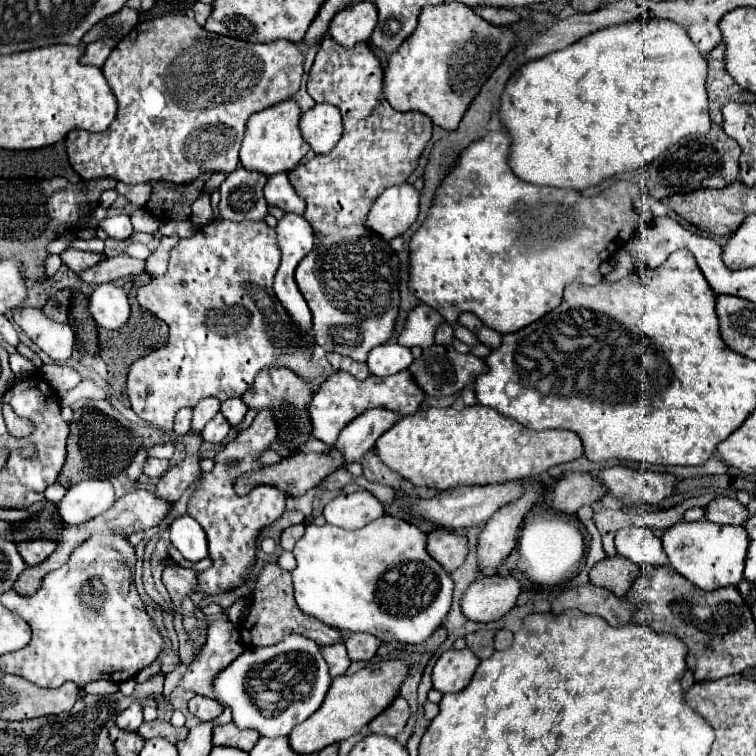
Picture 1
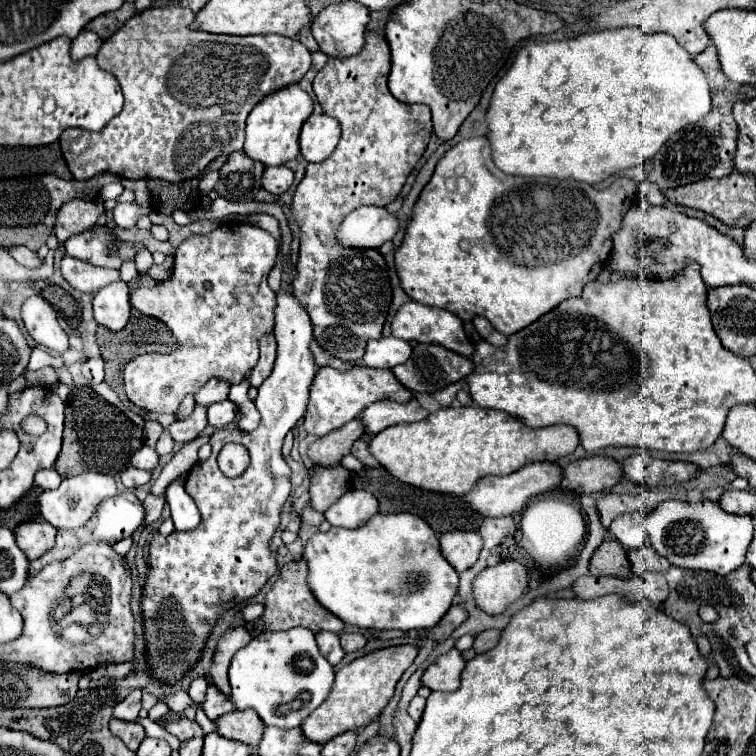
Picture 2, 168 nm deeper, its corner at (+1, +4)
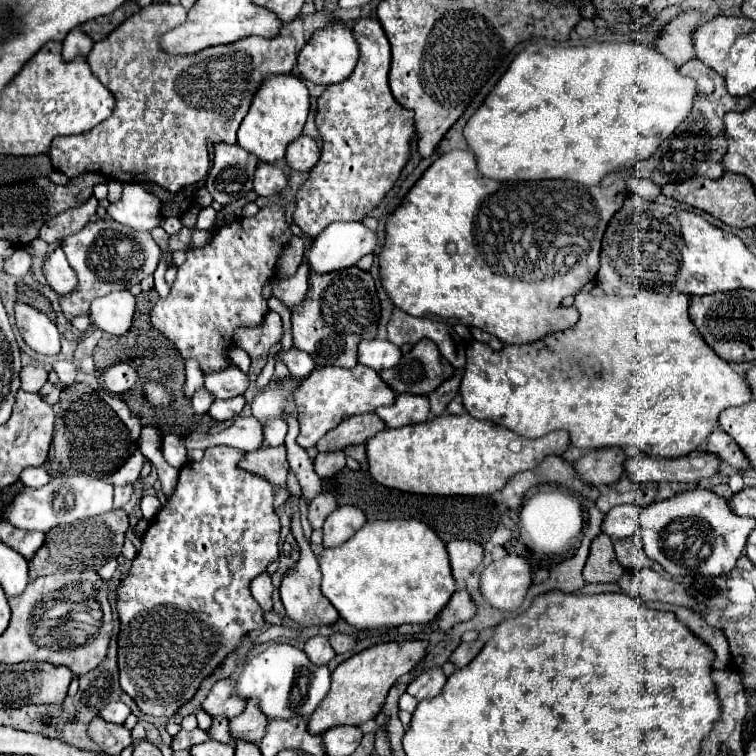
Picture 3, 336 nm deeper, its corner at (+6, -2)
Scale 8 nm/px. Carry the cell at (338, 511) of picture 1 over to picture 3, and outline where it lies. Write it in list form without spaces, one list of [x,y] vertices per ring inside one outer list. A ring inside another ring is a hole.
[[[356,506],[336,508],[324,522],[324,548],[336,548],[356,534],[366,522],[364,514]]]

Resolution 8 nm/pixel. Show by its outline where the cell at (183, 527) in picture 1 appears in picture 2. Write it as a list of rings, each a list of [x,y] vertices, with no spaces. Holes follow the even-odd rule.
[[[177,480],[171,482],[165,496],[167,496],[167,504],[171,508],[171,518],[173,518],[175,530],[189,532],[199,526],[201,514],[199,514],[195,502],[191,500],[191,496],[185,492],[181,482],[177,482]]]

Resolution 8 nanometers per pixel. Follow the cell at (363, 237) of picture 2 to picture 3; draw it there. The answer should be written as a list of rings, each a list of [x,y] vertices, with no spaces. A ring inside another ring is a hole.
[[[334,222],[314,238],[308,250],[308,268],[318,274],[344,270],[374,248],[376,234],[362,222]]]

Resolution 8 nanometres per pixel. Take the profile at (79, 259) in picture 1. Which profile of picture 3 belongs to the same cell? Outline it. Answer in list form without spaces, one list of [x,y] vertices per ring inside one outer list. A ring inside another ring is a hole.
[[[112,218],[88,222],[80,232],[64,238],[62,248],[70,266],[78,274],[78,286],[70,294],[60,296],[60,308],[68,322],[72,322],[76,316],[90,314],[90,302],[94,298],[106,296],[114,290],[130,290],[146,276],[152,276],[162,256],[160,246],[154,242],[150,232],[130,230],[128,226],[114,222]]]

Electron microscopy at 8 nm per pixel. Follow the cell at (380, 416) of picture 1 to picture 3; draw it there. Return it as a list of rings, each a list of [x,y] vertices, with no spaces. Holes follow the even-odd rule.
[[[398,394],[392,406],[380,406],[376,414],[386,422],[388,428],[400,428],[408,424],[426,422],[430,414],[428,396],[416,394]]]

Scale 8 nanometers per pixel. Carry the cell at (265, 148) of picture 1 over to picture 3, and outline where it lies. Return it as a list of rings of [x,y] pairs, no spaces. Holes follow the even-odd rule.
[[[282,74],[270,76],[254,94],[250,110],[238,128],[238,144],[244,150],[250,150],[262,162],[276,162],[284,158],[286,148],[294,138],[302,134],[304,122],[310,112],[310,94],[306,84],[296,74]]]

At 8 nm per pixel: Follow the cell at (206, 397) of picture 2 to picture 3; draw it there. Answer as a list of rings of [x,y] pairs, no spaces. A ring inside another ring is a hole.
[[[230,364],[226,370],[204,374],[204,386],[216,398],[232,398],[246,392],[248,374],[242,374],[236,364]]]

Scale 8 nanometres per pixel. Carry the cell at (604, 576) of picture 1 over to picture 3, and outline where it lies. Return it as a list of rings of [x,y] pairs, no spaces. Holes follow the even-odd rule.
[[[598,534],[592,540],[590,556],[584,566],[586,582],[618,582],[624,568],[618,564],[612,548],[612,540],[608,534]]]

